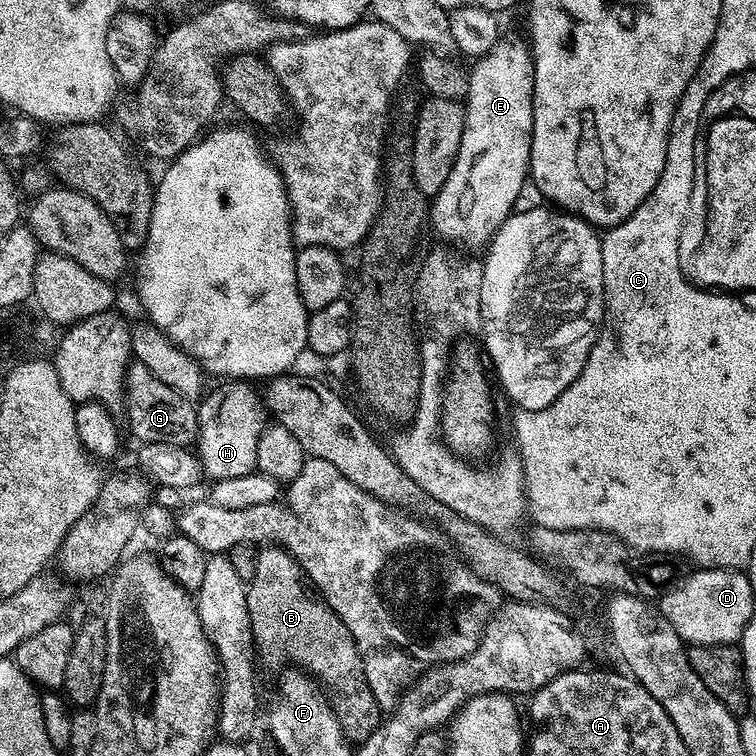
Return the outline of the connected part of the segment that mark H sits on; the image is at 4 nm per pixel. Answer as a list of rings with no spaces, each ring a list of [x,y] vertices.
[[[232,383],[236,384],[224,384],[213,392],[211,389],[198,404],[198,435],[194,448],[203,475],[214,482],[242,477],[257,469],[258,438],[266,427],[266,408],[261,399],[254,398],[247,383]]]

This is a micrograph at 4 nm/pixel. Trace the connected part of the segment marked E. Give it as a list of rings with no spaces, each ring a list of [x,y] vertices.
[[[501,42],[494,50],[475,61],[468,75],[468,94],[464,110],[462,146],[458,146],[458,158],[454,158],[454,170],[442,190],[430,204],[430,228],[444,240],[461,244],[464,248],[483,249],[495,237],[499,228],[511,217],[517,207],[516,199],[529,179],[532,162],[532,91],[534,90],[534,66],[532,53],[520,44]]]

